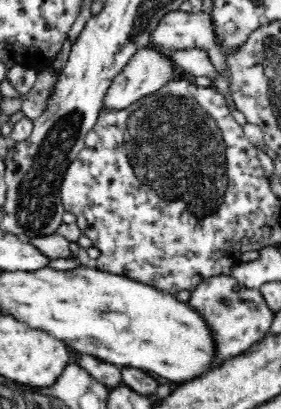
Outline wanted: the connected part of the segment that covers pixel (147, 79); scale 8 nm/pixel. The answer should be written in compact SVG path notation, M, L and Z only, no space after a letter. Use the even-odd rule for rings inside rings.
M153 46L141 48L111 82L111 86L103 98L103 109L121 110L130 107L144 96L163 88L167 82L173 81L173 76L175 76L175 66L168 54Z

